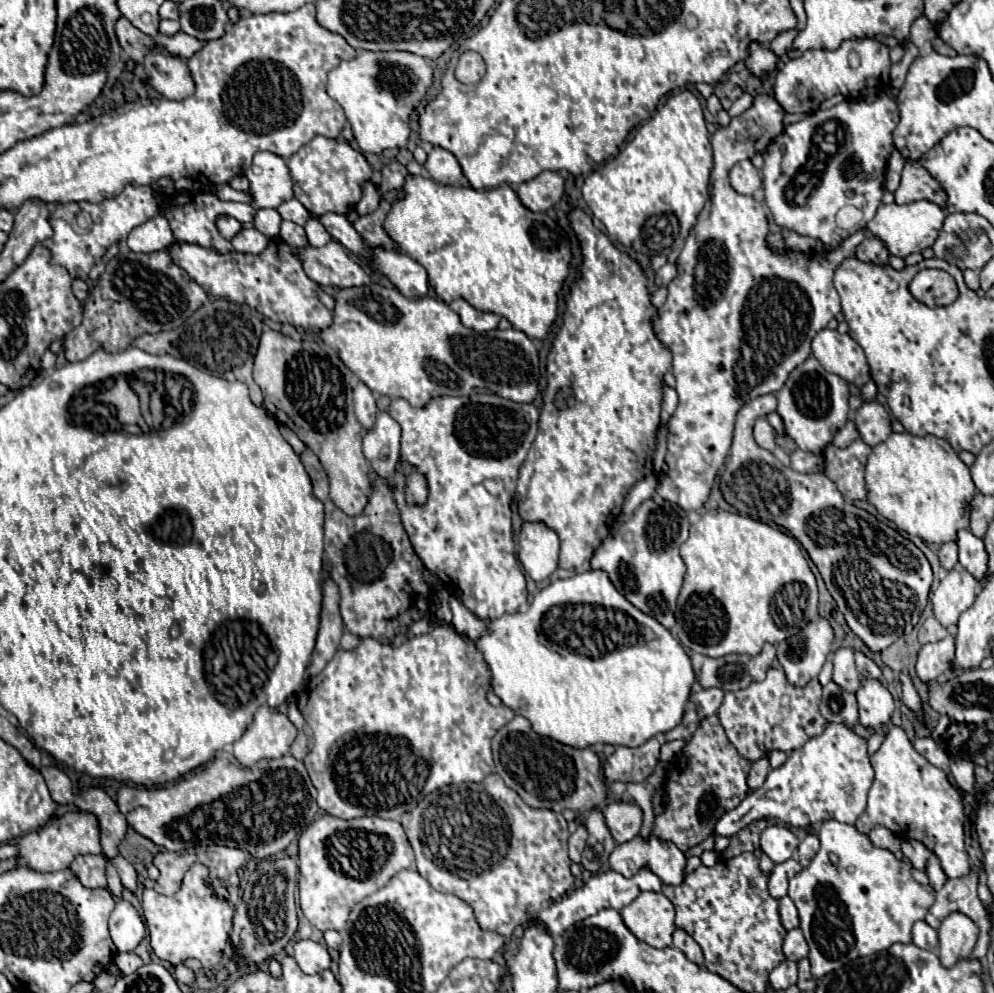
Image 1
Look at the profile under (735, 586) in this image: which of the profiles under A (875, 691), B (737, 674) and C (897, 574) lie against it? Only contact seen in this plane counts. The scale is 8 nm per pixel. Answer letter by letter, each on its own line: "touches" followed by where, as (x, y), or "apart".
A: apart
B: touches (742, 653)
C: touches (789, 533)

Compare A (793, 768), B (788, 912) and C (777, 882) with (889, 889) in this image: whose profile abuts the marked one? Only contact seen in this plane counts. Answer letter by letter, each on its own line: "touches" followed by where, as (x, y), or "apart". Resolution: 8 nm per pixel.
A: touches (838, 820)
B: touches (796, 908)
C: touches (790, 879)

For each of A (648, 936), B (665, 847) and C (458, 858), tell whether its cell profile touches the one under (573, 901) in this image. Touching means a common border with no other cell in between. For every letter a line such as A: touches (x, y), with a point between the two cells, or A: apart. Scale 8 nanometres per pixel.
A: touches (638, 895)
B: touches (636, 873)
C: touches (553, 902)

